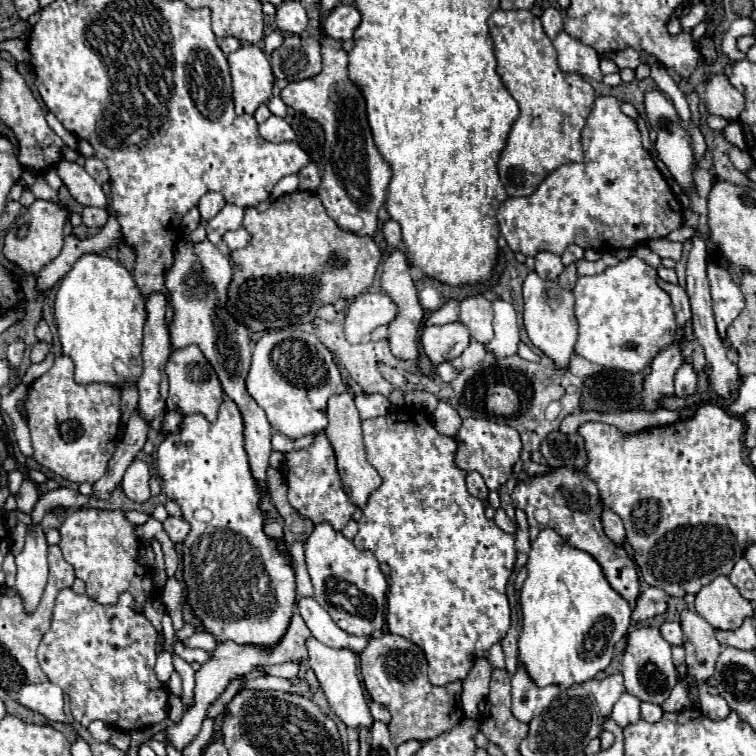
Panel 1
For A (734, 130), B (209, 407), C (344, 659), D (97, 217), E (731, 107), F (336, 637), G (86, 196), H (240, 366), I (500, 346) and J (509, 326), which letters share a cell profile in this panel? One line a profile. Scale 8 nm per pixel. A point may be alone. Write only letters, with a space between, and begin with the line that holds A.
A
B
C
D
E
F
G
H
I J

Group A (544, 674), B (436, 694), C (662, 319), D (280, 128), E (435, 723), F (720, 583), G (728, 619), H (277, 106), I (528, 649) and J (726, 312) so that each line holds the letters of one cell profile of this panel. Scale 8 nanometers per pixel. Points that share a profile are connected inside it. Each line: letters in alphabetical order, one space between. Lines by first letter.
A I
B E
C
D
F G
H
J

